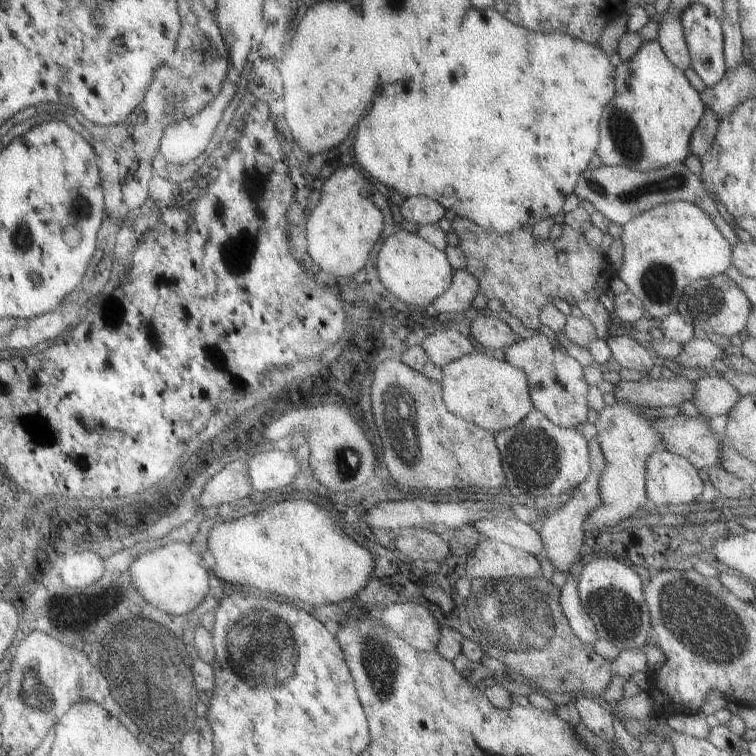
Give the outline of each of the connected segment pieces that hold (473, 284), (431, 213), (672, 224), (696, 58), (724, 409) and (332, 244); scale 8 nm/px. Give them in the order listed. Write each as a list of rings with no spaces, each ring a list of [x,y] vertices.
[[[467,270],[452,271],[449,286],[432,302],[435,312],[463,312],[477,294],[477,279]]]
[[[414,196],[405,197],[399,204],[399,216],[407,222],[421,225],[435,224],[445,214],[445,209],[436,200],[431,198]]]
[[[669,201],[630,218],[621,227],[618,236],[623,245],[622,262],[617,271],[618,278],[627,290],[643,305],[645,314],[652,319],[660,319],[676,310],[683,289],[691,282],[724,273],[732,264],[732,246],[721,231],[709,220],[704,210],[685,201]]]
[[[691,2],[689,8],[681,12],[679,22],[693,72],[701,78],[705,87],[717,84],[723,78],[726,69],[723,58],[723,32],[719,18],[713,12],[709,12],[703,4]]]
[[[706,373],[704,377],[693,381],[691,388],[693,405],[701,416],[708,419],[728,413],[740,398],[739,392],[720,375],[712,376]]]
[[[353,166],[337,168],[323,182],[321,196],[303,223],[307,254],[319,268],[335,276],[351,276],[359,268],[363,268],[383,228],[383,216],[379,208],[359,194],[361,186],[363,175],[359,170],[355,170]]]

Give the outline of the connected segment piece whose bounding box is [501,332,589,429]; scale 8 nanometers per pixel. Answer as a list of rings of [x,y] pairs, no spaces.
[[[537,332],[529,338],[513,342],[501,349],[504,361],[523,370],[527,381],[527,394],[533,409],[538,410],[555,426],[574,428],[586,422],[589,407],[585,400],[588,384],[585,382],[579,362],[569,356],[556,339]]]

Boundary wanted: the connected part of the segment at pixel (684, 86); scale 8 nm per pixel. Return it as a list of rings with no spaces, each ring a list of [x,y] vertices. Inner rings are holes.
[[[655,39],[643,41],[631,58],[614,66],[613,84],[615,94],[603,108],[599,120],[599,144],[594,152],[601,165],[645,172],[684,162],[688,155],[691,133],[703,116],[704,106],[699,93],[691,87],[683,71],[665,58],[658,42]]]

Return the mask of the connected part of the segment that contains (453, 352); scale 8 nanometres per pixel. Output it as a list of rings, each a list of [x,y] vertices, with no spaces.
[[[453,329],[433,332],[419,344],[429,362],[441,368],[452,360],[473,352],[473,344],[465,335]]]

